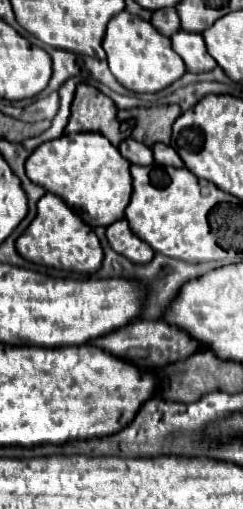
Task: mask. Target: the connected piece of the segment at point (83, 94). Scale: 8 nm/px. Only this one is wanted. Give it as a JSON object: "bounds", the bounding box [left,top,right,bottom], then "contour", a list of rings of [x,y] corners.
{"bounds":[64,84,122,146],"contour":[[[78,84],[72,102],[72,116],[64,134],[74,132],[100,132],[116,146],[122,140],[122,132],[116,122],[116,106],[110,98],[98,92],[90,84]]]}

